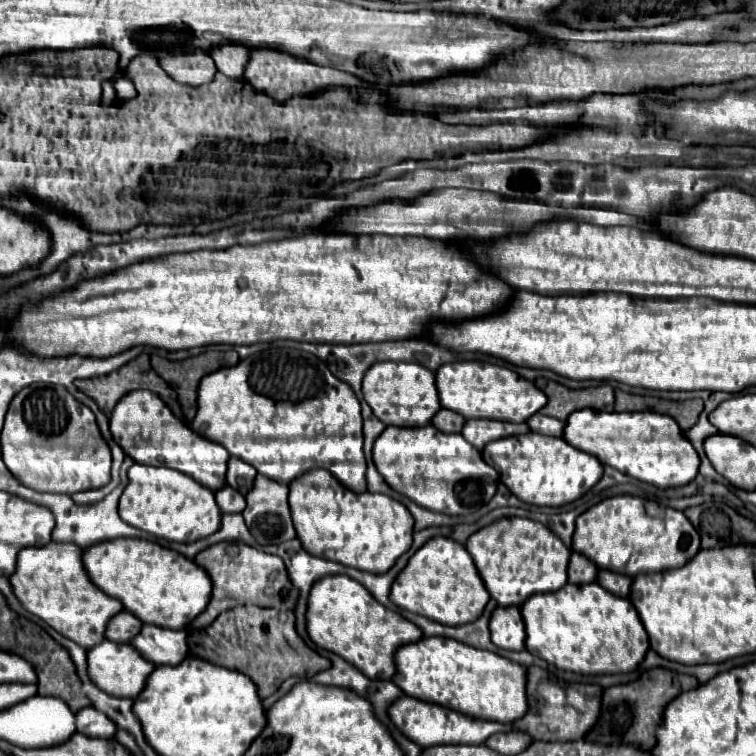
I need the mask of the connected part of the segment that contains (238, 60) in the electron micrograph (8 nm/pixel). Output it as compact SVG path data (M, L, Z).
M223 44L211 48L209 56L215 60L215 66L221 74L231 80L241 80L249 62L249 48L243 44Z

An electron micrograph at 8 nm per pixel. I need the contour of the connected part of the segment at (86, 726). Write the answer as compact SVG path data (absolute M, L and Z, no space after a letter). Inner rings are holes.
M91 706L83 708L75 716L77 716L77 730L87 736L115 738L117 730L119 730L113 720L109 720L103 712L99 712L97 708L91 708Z

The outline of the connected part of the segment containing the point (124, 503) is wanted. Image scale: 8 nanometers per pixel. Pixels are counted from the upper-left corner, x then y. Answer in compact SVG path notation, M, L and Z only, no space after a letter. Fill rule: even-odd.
M145 464L129 468L129 484L119 500L119 516L131 526L173 542L195 542L217 532L221 524L221 510L209 488L179 470Z

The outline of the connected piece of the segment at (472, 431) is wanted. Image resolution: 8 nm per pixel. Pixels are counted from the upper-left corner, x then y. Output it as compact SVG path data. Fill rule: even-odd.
M467 420L461 434L465 436L465 440L469 440L469 444L481 450L487 442L507 436L505 424L501 424L499 420Z

